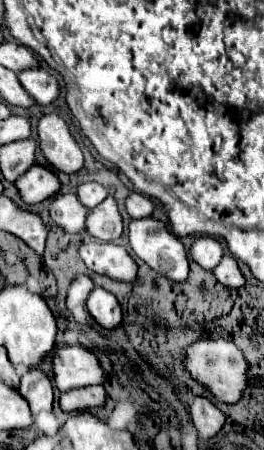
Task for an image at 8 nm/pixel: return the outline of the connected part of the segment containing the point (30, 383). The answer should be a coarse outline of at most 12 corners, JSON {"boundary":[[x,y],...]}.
{"boundary":[[31,369],[19,393],[33,415],[51,411],[53,387],[47,375]]}

